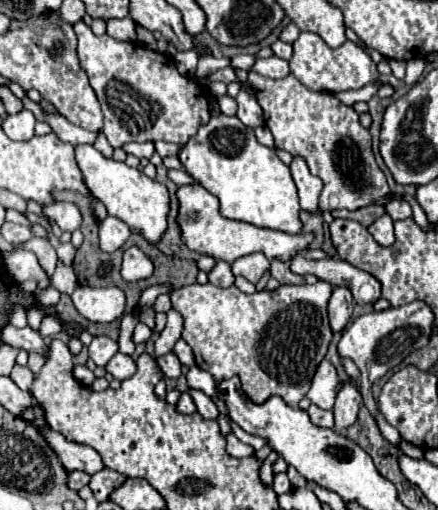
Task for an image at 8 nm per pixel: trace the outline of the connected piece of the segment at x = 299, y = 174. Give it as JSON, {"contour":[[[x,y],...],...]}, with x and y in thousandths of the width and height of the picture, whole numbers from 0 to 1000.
{"contour":[[[671,310],[671,318],[662,322],[662,333],[667,333],[667,349],[671,349],[676,369],[680,369],[685,408],[694,416],[726,420],[731,416],[726,388],[731,388],[731,376],[735,376],[735,353],[708,341],[708,333],[703,333],[703,325],[689,310]]]}

